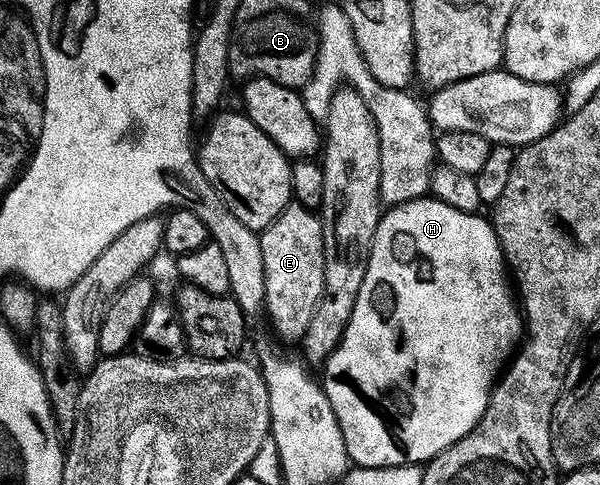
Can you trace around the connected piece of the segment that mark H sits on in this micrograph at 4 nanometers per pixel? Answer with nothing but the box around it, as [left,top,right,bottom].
[320,195,524,469]

